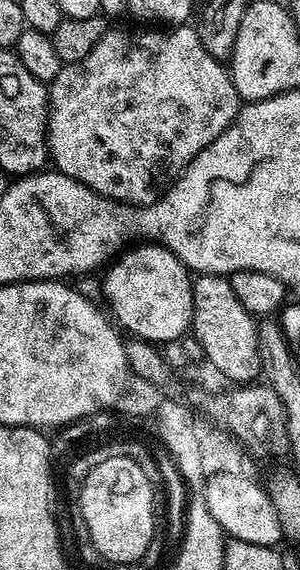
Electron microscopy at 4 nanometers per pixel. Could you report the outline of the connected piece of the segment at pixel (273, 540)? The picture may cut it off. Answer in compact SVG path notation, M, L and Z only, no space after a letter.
M223 470L212 475L205 490L209 512L231 539L273 547L281 541L282 529L279 526L279 518L263 485L257 485L248 476Z

